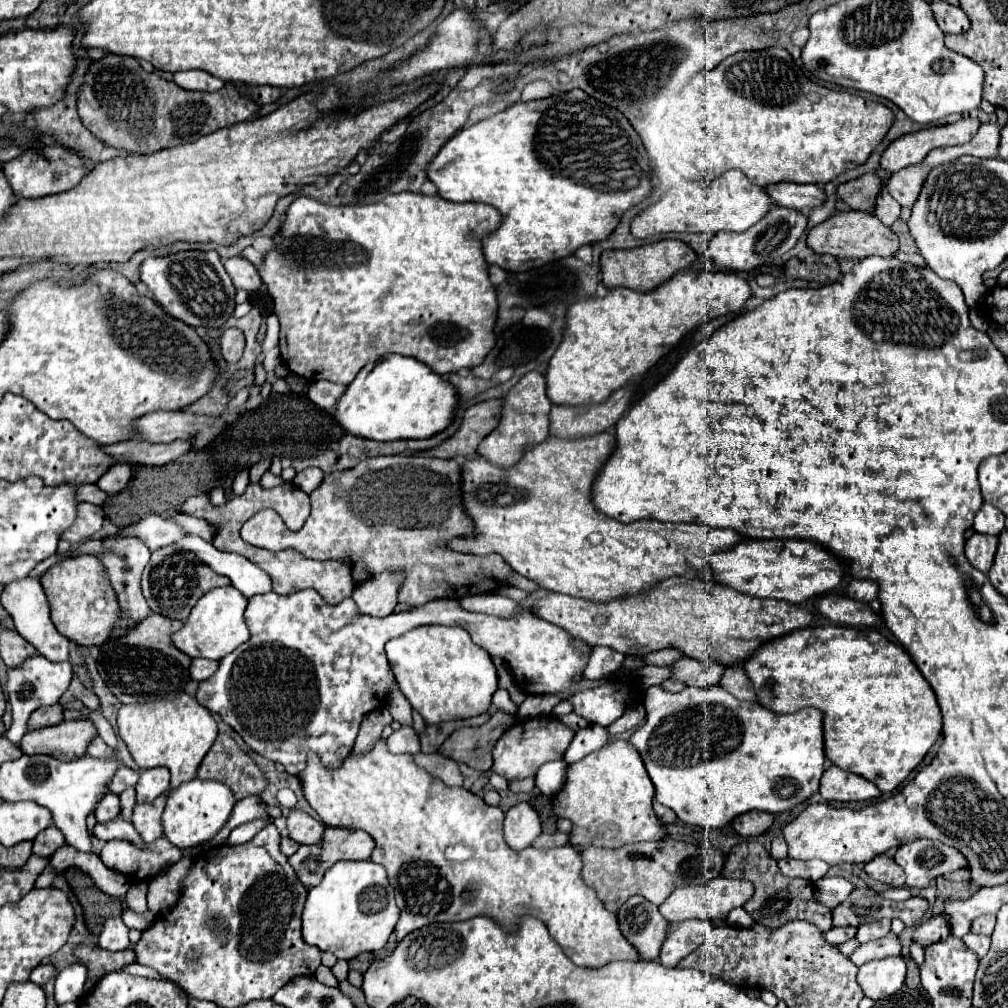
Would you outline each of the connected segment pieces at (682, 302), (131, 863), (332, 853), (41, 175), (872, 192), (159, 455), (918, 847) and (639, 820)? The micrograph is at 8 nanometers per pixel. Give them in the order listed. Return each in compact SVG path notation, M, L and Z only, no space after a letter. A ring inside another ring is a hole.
M681 270L651 292L611 288L607 296L587 296L571 304L565 332L545 374L553 404L599 404L613 390L643 376L693 328L729 312L743 310L751 288L735 272Z
M161 836L149 844L147 850L141 850L125 840L109 840L99 856L107 868L117 870L129 878L135 876L135 882L149 882L165 866L179 862L183 852L165 836Z
M327 828L323 834L323 840L319 844L303 844L291 858L289 864L297 872L299 880L307 886L313 888L323 880L325 870L329 870L335 862L339 860L367 860L375 848L373 838L365 830L351 830L351 828Z
M51 146L45 150L45 154L37 154L35 150L27 150L23 152L19 158L13 158L9 162L3 164L3 172L5 178L9 180L9 186L13 190L13 194L23 196L23 198L41 198L41 196L49 196L49 194L59 194L65 190L71 190L73 186L77 186L83 178L83 172L89 172L89 158L87 158L87 166L83 168L85 160L81 154L69 152L69 160L67 160L67 150L63 146Z
M877 168L875 172L867 172L855 180L849 180L845 184L837 186L837 210L839 212L873 212L875 200L881 192L881 186L889 180L891 174L887 170Z
M173 440L171 444L149 444L149 442L117 442L107 446L107 454L115 458L125 458L129 464L149 464L163 466L175 462L179 456L189 452L193 446L191 440Z
M933 840L903 844L895 854L895 862L905 870L909 888L925 888L937 876L967 868L965 858L957 850Z
M609 740L603 748L567 768L565 786L553 798L553 810L557 816L573 822L569 844L575 846L575 850L587 846L619 848L629 842L665 838L665 824L651 808L653 798L653 782L635 746L627 740Z

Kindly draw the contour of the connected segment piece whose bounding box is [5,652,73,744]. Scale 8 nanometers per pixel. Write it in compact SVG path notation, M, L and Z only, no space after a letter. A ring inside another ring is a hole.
M33 654L29 656L21 666L15 668L7 668L7 684L5 684L5 692L9 696L11 702L11 712L13 712L13 724L11 728L5 732L5 736L13 742L19 744L19 740L23 738L23 734L27 732L27 722L29 716L41 708L41 706L51 706L59 700L59 696L69 688L73 678L73 668L69 662L49 662L47 658L43 658L41 654Z

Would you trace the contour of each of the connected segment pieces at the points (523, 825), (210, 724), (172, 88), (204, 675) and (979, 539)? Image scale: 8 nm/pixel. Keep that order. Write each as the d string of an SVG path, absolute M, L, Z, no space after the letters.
M527 802L509 808L505 814L505 842L511 850L521 852L529 848L541 832L541 820Z
M189 694L175 700L155 700L143 704L125 704L117 714L119 736L127 744L133 760L141 770L165 766L171 772L171 788L197 776L203 756L217 738L217 722L211 712Z
M107 54L95 60L77 94L77 112L89 132L101 142L127 152L151 154L163 148L195 142L219 128L237 124L259 112L259 104L239 94L243 84L229 82L219 92L189 92L141 68L131 56Z
M193 658L193 662L191 662L191 678L197 680L197 682L203 682L203 680L211 678L217 668L219 668L219 662L215 662L215 660Z
M975 532L971 538L967 538L967 544L965 544L967 560L981 572L987 572L991 568L995 550L997 550L997 536L993 534Z

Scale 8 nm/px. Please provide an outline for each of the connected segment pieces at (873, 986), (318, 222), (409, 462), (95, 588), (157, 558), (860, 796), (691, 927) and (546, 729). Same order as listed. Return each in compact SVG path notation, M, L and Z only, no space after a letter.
M889 956L883 960L871 960L859 968L857 984L871 1000L881 1000L895 994L905 982L905 960L901 956Z
M399 192L389 194L383 202L375 204L363 204L363 206L331 206L325 202L319 202L309 196L299 196L291 202L287 208L285 220L281 230L273 236L275 248L269 250L263 258L263 264L257 268L263 284L267 286L267 292L273 298L275 314L281 322L279 332L279 346L281 356L287 364L287 368L311 382L317 380L329 380L335 384L349 384L355 374L367 364L375 362L383 354L401 354L411 356L423 364L427 364L435 374L449 374L459 372L461 368L473 368L483 362L483 358L489 354L489 350L495 346L495 334L493 324L497 318L497 294L495 286L489 282L487 274L487 262L483 258L481 244L477 242L479 236L495 232L501 224L501 214L489 206L489 204L477 204L477 202L449 202L439 196L425 196L419 192Z
M377 456L359 462L351 470L331 472L323 478L321 486L315 488L311 498L311 514L299 532L290 531L280 516L272 509L263 509L251 516L243 528L241 538L249 544L278 552L295 548L305 558L313 560L337 560L341 564L363 564L365 570L375 576L381 572L399 572L405 576L399 588L401 606L421 606L437 598L463 598L469 594L485 594L505 584L513 572L501 556L473 556L443 548L443 540L471 534L471 522L461 508L459 488L461 466L455 460L439 460L425 456Z
M83 554L77 558L67 558L51 566L41 576L41 584L49 598L51 620L57 632L77 646L103 646L123 618L115 590L107 578L107 568L103 566L103 562L99 562L97 556Z
M173 546L153 550L151 560L145 566L143 576L141 576L141 588L143 588L143 596L149 604L149 608L157 614L177 618L177 620L187 620L195 602L205 592L209 592L217 586L229 586L229 578L219 576L209 566L203 566L201 562L191 560L191 552L183 552Z
M831 766L823 772L821 778L821 796L825 800L833 802L855 802L855 800L869 800L877 798L881 792L867 782L859 774L851 774L845 770L839 770L837 766Z
M685 920L685 922L673 922L671 930L667 934L667 940L663 942L659 962L667 968L677 966L687 954L697 950L703 944L703 938L707 932L711 932L713 926L703 920Z
M537 716L521 723L516 722L506 730L497 741L492 751L493 765L491 771L507 780L535 778L535 772L541 764L551 760L561 760L567 746L571 744L575 732L571 732L559 718Z

